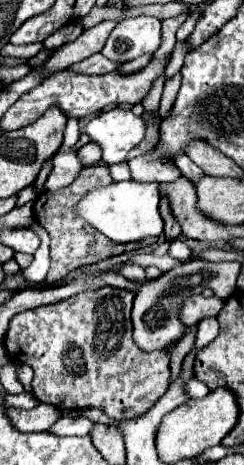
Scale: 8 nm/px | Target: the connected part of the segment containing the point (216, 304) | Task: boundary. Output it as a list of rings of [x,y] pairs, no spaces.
[[[194,295],[188,297],[182,311],[180,311],[180,319],[184,321],[186,329],[194,323],[200,323],[204,317],[210,315],[218,315],[218,311],[224,307],[222,299],[216,299],[216,295],[212,297],[204,297],[204,295]]]

